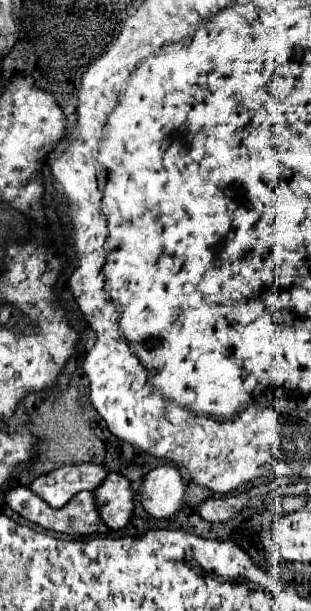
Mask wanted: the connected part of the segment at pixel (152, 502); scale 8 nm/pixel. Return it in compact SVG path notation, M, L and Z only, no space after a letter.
M163 465L149 471L139 493L145 511L157 519L173 517L185 503L185 485L177 467Z

